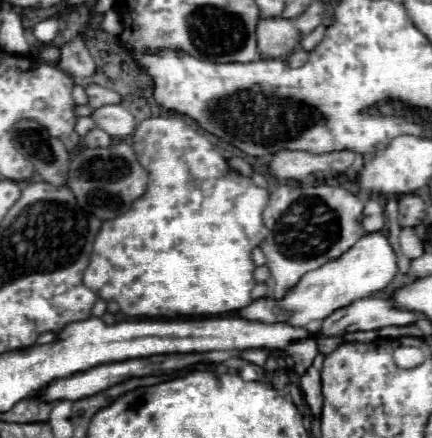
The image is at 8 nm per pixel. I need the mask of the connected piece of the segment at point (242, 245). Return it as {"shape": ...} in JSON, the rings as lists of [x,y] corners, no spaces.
{"shape":[[[158,116],[158,118],[148,118],[144,122],[138,124],[134,136],[132,136],[132,148],[136,152],[138,162],[142,164],[142,168],[148,172],[148,190],[142,198],[132,202],[132,208],[114,218],[114,220],[106,220],[102,222],[102,228],[96,236],[94,242],[94,250],[92,250],[92,258],[90,258],[90,266],[84,272],[84,284],[96,292],[98,298],[106,300],[106,302],[116,302],[120,306],[120,312],[130,316],[130,318],[182,318],[182,316],[220,316],[220,314],[228,314],[228,312],[238,312],[242,308],[246,308],[252,300],[250,300],[250,292],[256,284],[252,272],[254,272],[254,262],[252,262],[252,248],[262,244],[262,238],[266,238],[266,226],[262,222],[262,210],[270,198],[266,188],[256,186],[250,178],[238,174],[236,170],[232,170],[226,162],[226,158],[218,152],[218,148],[206,138],[206,134],[202,134],[200,130],[192,128],[188,122],[184,122],[178,116]]]}

